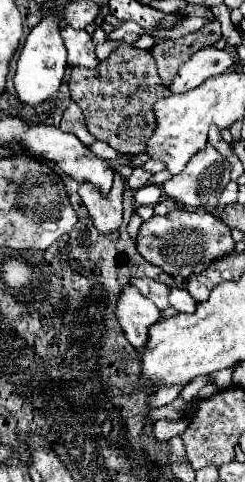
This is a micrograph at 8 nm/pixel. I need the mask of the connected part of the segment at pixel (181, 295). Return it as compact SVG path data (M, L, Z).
M171 289L169 301L181 313L193 313L197 309L197 301L185 289Z

